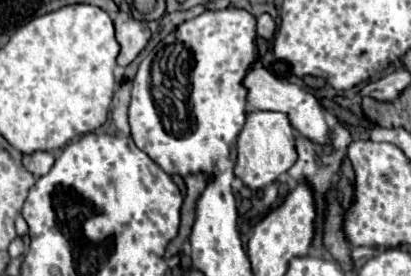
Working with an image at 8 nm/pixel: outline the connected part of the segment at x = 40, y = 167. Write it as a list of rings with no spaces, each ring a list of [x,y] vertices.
[[[33,153],[33,155],[23,155],[23,165],[29,173],[33,173],[35,177],[43,177],[49,173],[49,169],[53,167],[53,153]]]

